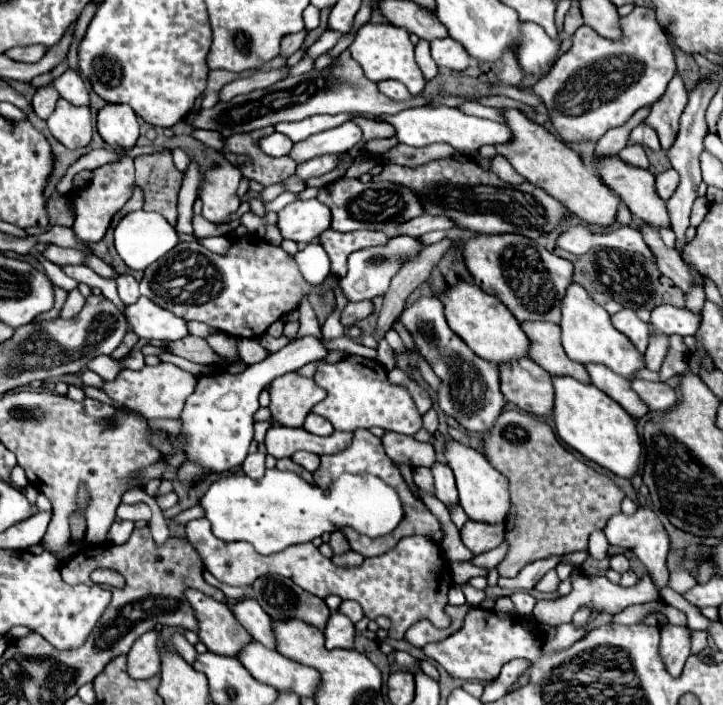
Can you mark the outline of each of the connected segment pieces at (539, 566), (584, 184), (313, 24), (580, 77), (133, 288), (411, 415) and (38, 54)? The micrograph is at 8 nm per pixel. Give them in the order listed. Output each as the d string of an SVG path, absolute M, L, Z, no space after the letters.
M548 557L548 559L542 559L542 561L534 561L534 563L526 565L512 579L500 577L498 579L498 587L508 589L508 591L526 591L526 589L530 591L544 577L544 573L548 573L550 569L554 569L558 563L560 563L560 557Z
M502 107L500 113L506 121L506 127L512 133L512 139L494 145L494 149L500 155L504 155L524 179L542 187L546 193L558 199L568 211L572 211L574 215L578 215L582 221L590 225L608 227L610 223L614 223L620 199L582 163L576 151L572 151L566 143L556 139L552 133L548 133L542 125L528 119L520 109Z
M308 5L306 11L304 11L304 23L306 23L306 29L316 29L318 27L318 21L320 19L320 9L314 7L314 5Z
M634 7L630 15L622 17L622 31L624 35L620 41L608 41L608 39L602 39L596 31L592 31L588 25L582 25L572 35L572 47L558 57L550 75L546 75L546 79L538 81L532 87L534 93L546 105L550 121L562 141L566 143L598 141L610 127L618 127L626 123L640 107L646 107L658 101L666 91L668 81L676 73L674 53L668 45L666 33L658 25L650 7Z
M120 275L116 279L116 283L118 283L118 295L120 295L120 299L122 299L124 305L138 301L138 297L140 297L140 293L138 293L138 281L132 275Z
M346 355L342 363L318 365L314 381L326 389L326 399L314 407L314 413L326 417L336 431L354 431L382 427L386 431L396 431L402 435L416 435L422 429L422 415L418 413L414 399L404 387L392 385L388 381L388 371L382 363L364 359L358 355Z
M30 45L30 47L14 47L10 51L6 51L4 55L14 59L14 61L26 61L26 63L36 63L44 57L44 53L48 51L48 47L42 45Z

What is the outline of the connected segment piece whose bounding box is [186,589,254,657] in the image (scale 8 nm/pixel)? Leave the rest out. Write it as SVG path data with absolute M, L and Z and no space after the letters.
M186 591L186 597L196 611L200 641L210 653L224 657L238 657L240 651L250 645L252 635L238 623L226 603L218 603L200 591Z

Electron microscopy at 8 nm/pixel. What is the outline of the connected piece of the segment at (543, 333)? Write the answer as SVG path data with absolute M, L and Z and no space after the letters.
M546 321L522 323L522 331L530 339L530 359L546 369L550 375L568 375L580 383L592 383L584 365L578 365L566 357L560 341L560 327Z

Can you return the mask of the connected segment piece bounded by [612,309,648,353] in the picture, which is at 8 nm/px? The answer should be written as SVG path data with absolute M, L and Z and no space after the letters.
M622 309L620 313L612 315L612 325L622 331L636 347L638 351L646 351L648 345L648 325L636 317L632 309Z

